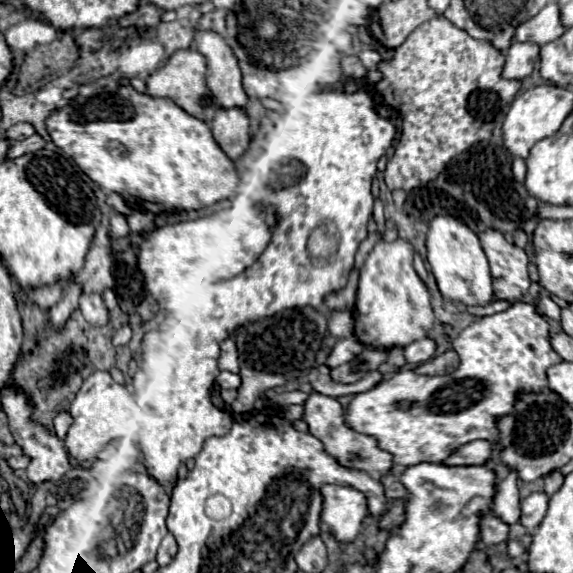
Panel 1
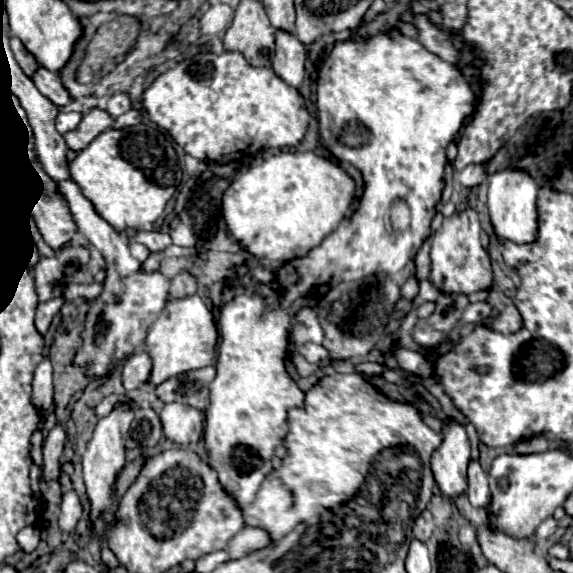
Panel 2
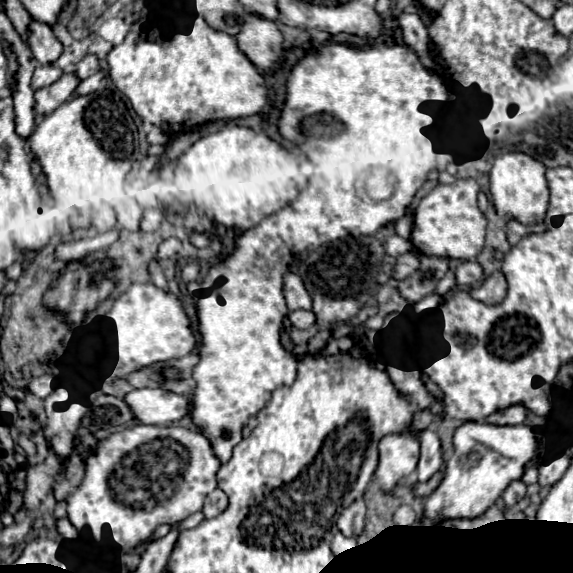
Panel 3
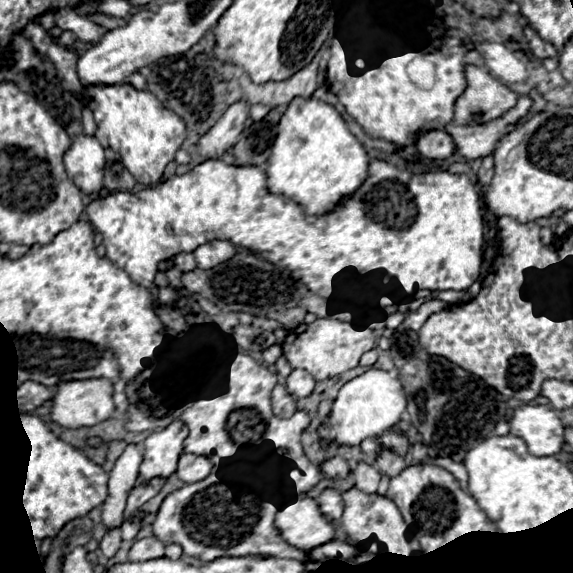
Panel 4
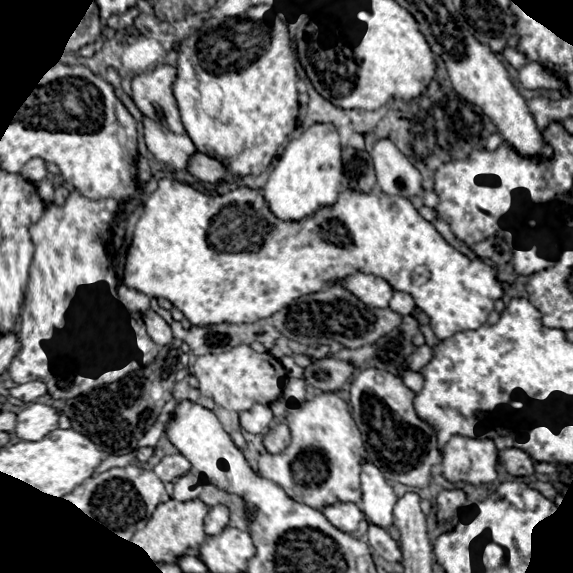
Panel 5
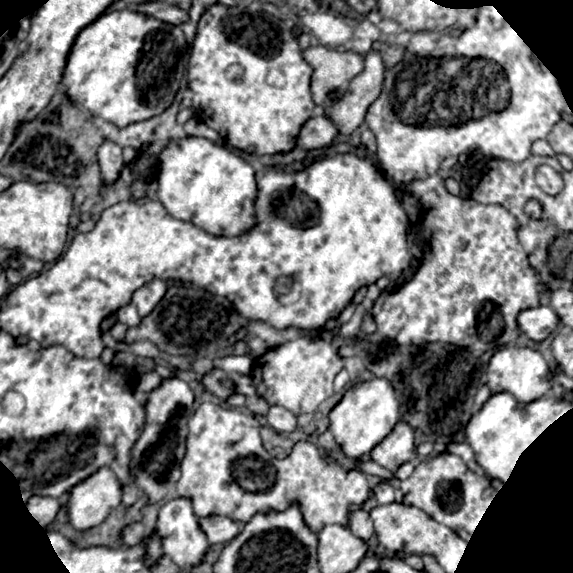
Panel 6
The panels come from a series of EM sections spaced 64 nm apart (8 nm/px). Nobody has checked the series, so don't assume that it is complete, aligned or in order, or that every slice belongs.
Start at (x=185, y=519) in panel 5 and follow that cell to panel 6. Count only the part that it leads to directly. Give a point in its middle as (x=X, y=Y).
(x=408, y=530)

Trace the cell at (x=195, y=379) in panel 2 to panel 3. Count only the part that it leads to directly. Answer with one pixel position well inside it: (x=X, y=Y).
(x=174, y=376)

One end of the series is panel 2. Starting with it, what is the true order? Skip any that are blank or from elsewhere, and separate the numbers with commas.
2, 3, 1, 6, 4, 5

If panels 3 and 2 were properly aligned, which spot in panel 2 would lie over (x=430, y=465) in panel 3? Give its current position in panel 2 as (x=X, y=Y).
(x=473, y=488)

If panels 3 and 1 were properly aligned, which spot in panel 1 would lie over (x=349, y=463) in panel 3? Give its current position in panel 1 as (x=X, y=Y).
(x=299, y=501)

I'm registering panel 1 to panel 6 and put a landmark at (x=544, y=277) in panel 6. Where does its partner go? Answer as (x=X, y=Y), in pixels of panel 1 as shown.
(x=491, y=34)

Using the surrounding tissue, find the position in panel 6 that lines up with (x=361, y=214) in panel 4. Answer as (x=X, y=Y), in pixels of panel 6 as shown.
(x=259, y=220)

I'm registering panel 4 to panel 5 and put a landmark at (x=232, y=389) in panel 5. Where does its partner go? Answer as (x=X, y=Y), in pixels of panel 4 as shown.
(x=327, y=360)

